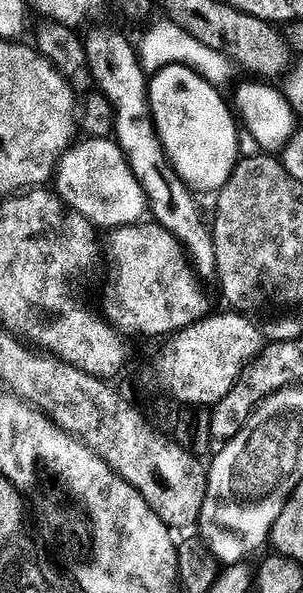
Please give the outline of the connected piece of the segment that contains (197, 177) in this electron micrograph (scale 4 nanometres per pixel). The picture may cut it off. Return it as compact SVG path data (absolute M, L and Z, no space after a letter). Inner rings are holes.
M169 65L152 74L147 88L148 112L171 167L173 163L174 171L190 185L190 190L216 194L227 183L242 152L237 142L239 121L234 110L225 106L216 88L185 65Z

